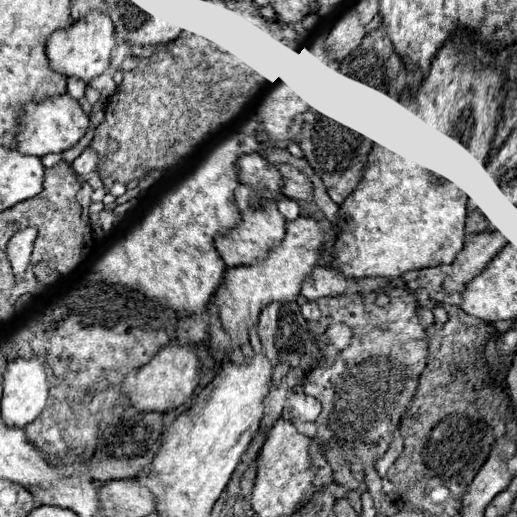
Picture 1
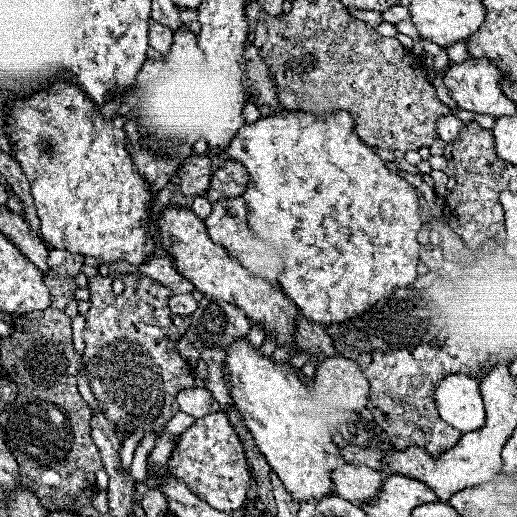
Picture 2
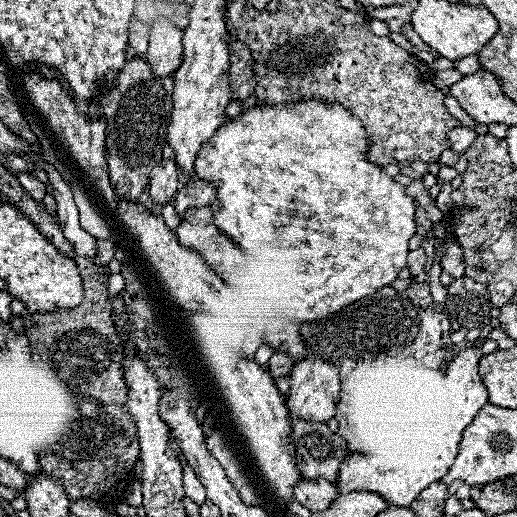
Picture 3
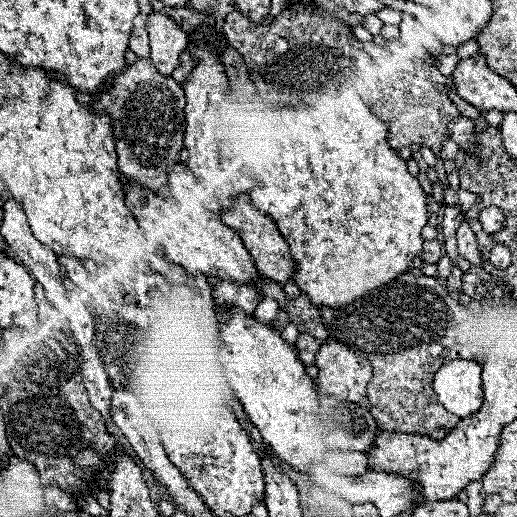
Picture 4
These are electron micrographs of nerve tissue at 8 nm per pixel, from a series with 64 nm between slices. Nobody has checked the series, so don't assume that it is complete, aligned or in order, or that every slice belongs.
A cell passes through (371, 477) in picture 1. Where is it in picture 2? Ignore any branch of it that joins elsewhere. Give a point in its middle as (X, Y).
(129, 447)

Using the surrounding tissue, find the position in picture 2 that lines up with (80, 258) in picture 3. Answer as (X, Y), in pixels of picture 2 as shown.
(42, 264)

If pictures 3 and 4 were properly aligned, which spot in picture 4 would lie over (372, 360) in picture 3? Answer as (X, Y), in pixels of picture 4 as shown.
(406, 352)

